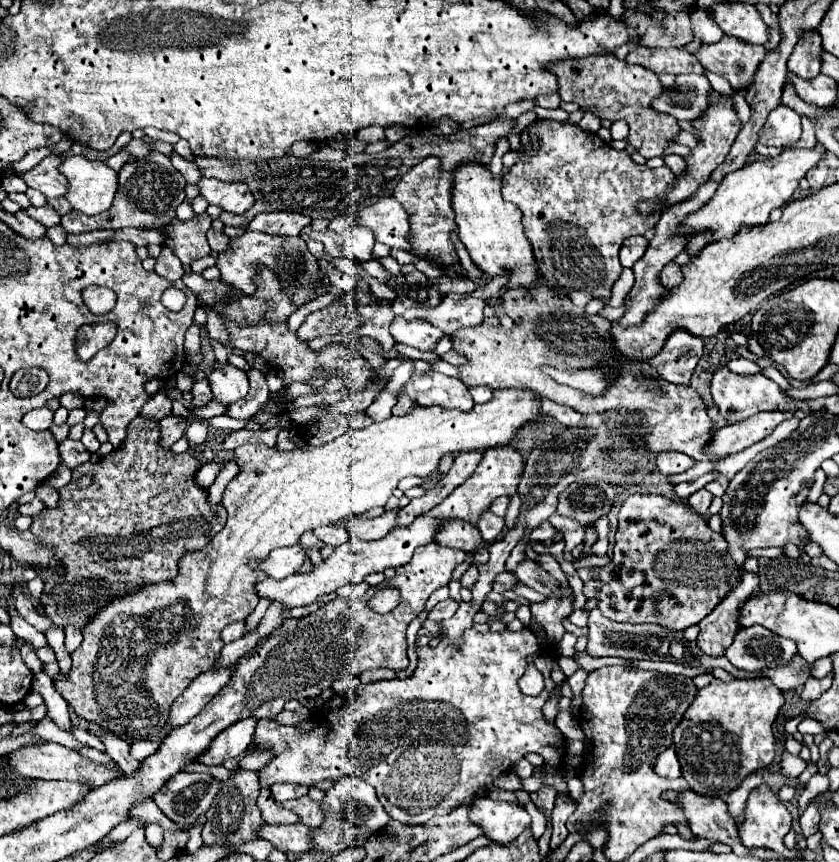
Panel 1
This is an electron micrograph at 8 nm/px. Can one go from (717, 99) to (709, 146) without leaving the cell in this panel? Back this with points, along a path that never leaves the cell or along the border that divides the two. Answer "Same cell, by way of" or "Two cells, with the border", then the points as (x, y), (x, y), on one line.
Same cell, by way of (712, 123)

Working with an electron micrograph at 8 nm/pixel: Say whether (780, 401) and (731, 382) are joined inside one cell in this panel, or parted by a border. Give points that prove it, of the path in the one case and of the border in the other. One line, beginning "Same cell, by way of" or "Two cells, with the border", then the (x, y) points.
Same cell, by way of (770, 391)

